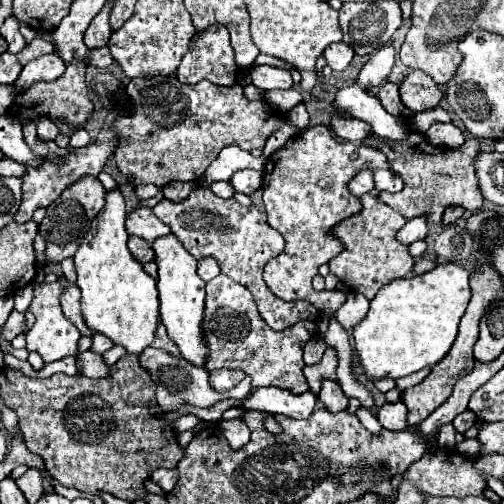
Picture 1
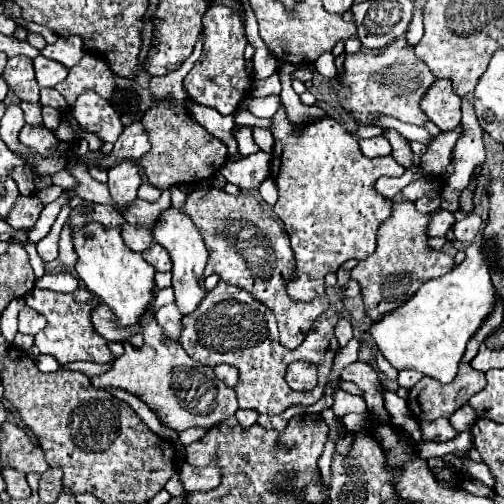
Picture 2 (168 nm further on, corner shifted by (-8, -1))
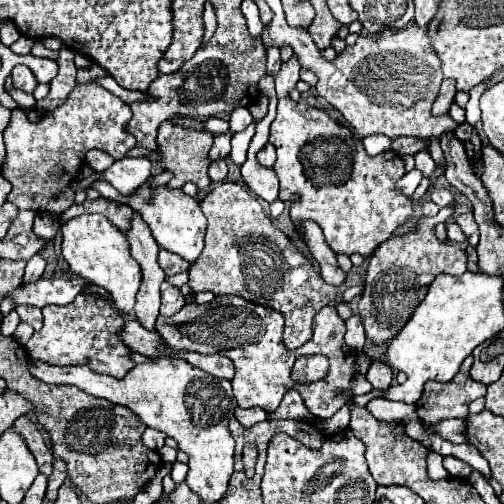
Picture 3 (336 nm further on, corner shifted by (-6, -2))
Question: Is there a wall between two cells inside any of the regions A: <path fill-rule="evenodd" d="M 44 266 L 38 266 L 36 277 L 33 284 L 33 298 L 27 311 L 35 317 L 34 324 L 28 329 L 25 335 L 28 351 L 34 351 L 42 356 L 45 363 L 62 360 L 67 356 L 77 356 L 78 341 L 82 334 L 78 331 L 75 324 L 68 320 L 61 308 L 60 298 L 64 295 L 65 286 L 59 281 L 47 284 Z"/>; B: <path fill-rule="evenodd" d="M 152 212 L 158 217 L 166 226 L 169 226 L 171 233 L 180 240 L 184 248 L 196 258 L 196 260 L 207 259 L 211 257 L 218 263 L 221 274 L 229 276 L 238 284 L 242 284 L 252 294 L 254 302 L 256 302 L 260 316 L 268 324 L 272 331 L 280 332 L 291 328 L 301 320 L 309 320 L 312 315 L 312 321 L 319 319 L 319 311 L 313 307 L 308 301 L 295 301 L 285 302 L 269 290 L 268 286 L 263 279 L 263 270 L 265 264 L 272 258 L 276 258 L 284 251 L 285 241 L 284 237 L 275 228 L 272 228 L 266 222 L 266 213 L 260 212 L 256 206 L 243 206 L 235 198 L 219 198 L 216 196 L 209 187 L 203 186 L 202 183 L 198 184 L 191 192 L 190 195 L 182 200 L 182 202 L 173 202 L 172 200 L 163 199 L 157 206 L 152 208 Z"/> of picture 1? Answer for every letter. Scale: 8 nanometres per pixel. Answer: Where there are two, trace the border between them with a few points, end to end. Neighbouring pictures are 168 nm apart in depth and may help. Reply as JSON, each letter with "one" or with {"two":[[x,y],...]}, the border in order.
{"A":"one","B":"one"}

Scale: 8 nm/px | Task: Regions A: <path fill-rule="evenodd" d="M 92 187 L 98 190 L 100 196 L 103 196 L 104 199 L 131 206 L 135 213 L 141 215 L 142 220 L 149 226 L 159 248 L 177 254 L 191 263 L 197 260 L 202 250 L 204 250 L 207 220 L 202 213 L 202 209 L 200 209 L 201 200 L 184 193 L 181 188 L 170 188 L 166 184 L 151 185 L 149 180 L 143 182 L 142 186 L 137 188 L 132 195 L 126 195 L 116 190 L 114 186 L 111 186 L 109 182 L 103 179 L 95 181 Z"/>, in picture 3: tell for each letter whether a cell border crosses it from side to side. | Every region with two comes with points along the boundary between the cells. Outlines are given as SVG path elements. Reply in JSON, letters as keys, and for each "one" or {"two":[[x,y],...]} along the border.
{"A":"one"}

